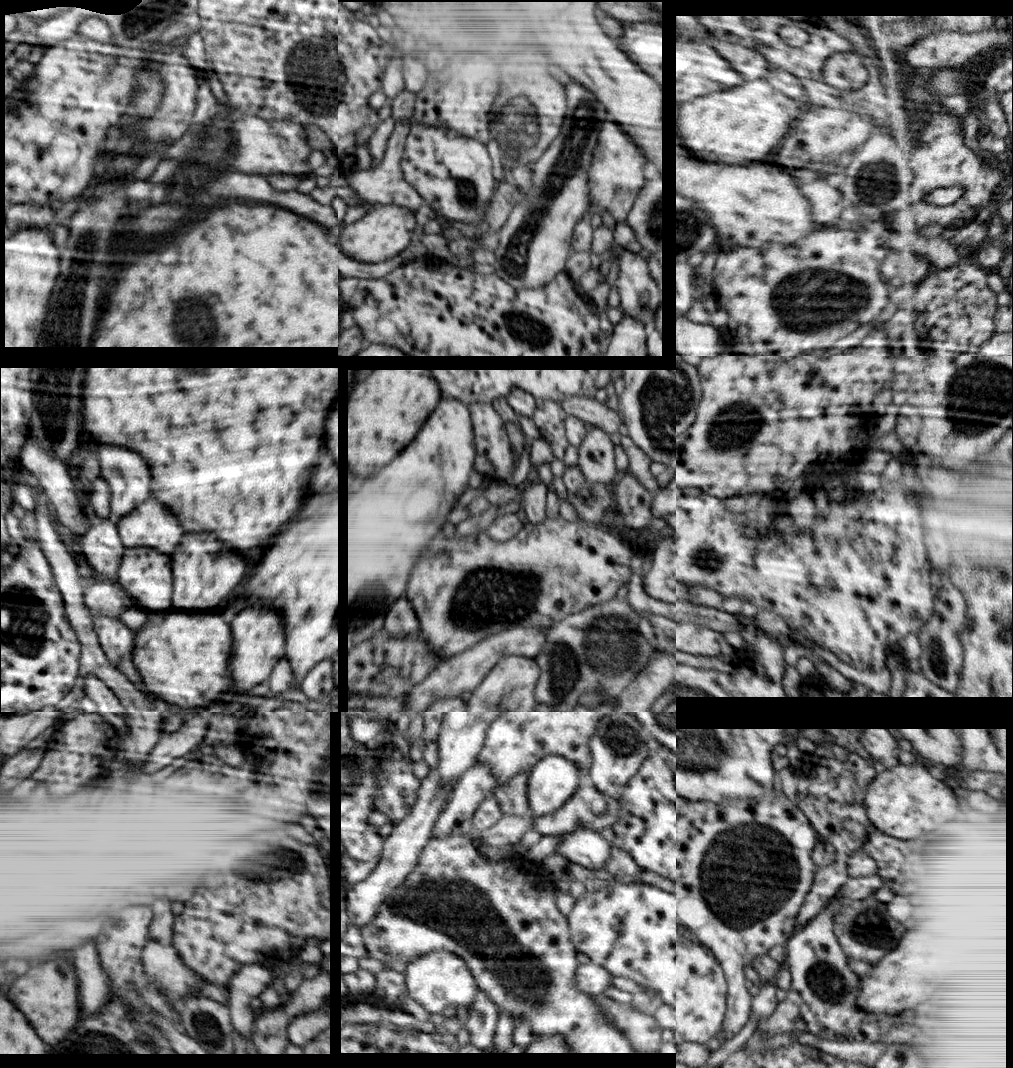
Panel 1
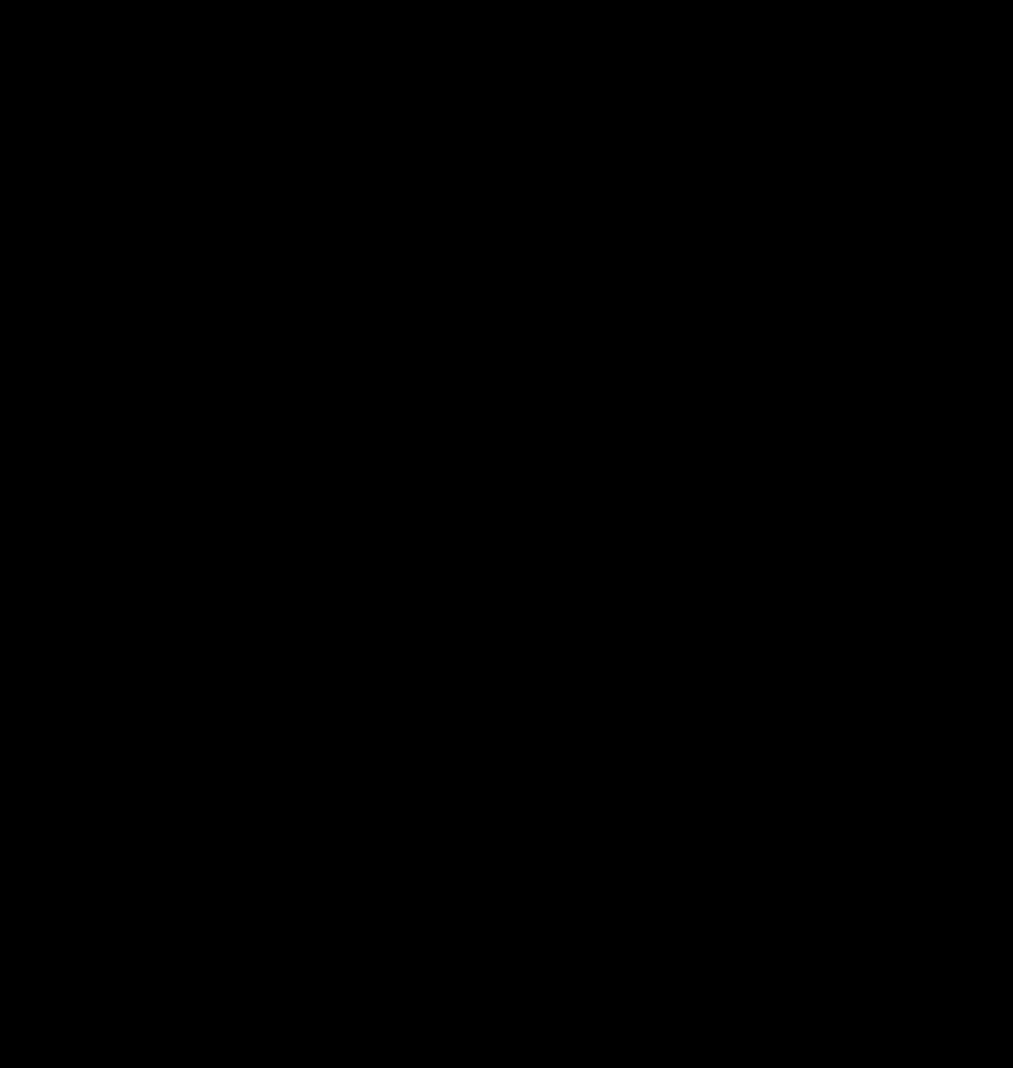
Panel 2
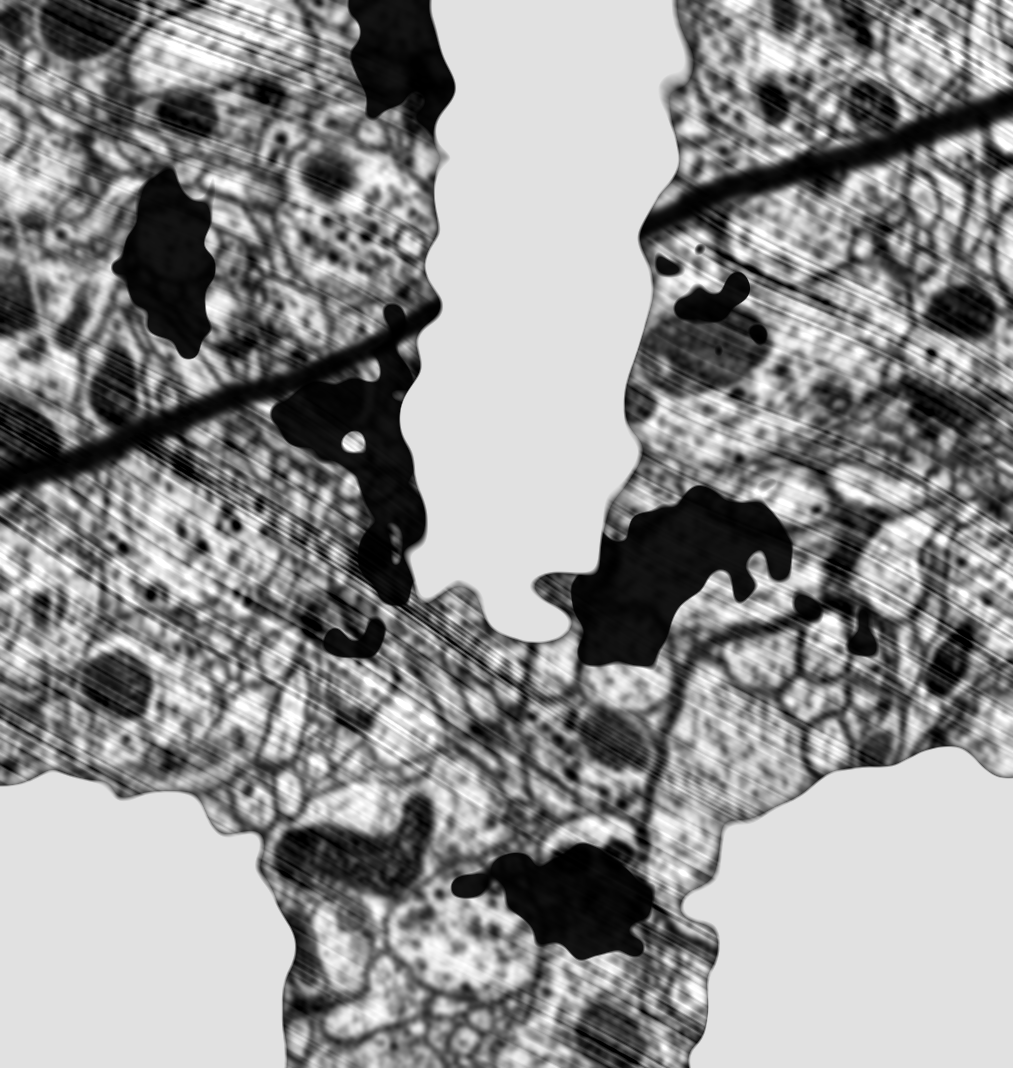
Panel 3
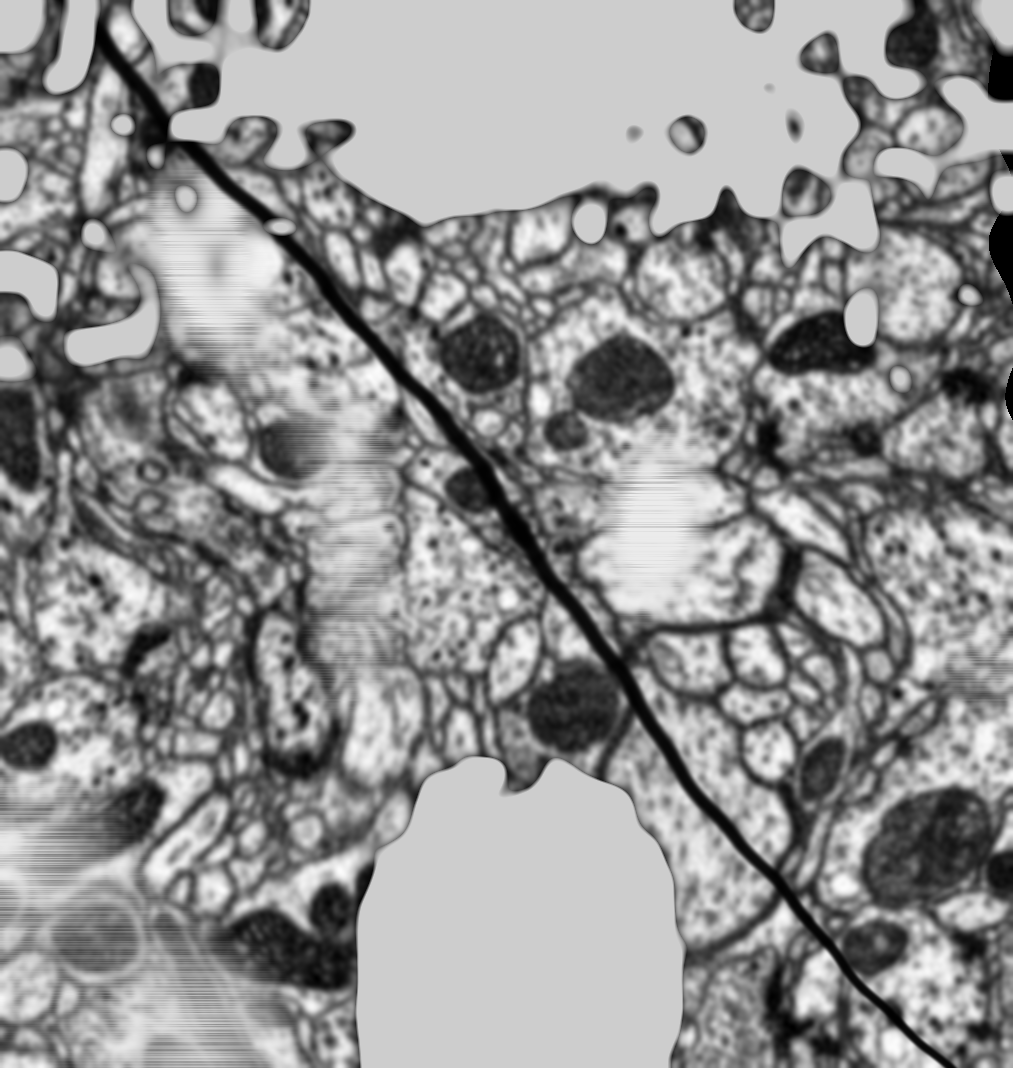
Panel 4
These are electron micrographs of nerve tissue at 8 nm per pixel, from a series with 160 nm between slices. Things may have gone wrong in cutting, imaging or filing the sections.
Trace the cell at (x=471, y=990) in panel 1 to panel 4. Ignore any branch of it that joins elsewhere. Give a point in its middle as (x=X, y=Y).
(x=545, y=223)

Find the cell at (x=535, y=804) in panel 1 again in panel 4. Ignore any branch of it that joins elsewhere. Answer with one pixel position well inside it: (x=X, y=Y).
(x=446, y=291)

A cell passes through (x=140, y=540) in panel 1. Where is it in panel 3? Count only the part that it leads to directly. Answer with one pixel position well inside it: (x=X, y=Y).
(x=809, y=701)

